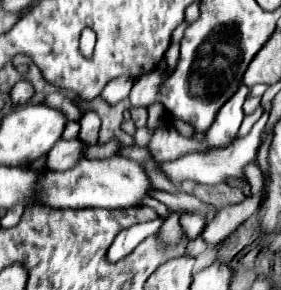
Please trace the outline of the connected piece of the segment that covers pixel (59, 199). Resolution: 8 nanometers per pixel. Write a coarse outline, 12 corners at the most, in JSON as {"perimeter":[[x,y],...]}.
{"perimeter":[[122,156],[48,172],[52,208],[130,208],[154,190]]}

